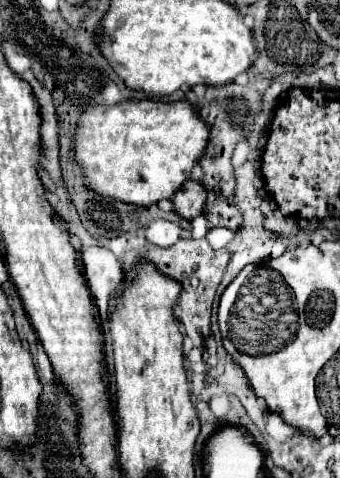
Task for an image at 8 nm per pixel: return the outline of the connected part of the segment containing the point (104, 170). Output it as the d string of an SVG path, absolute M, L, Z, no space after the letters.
M143 99L143 101L121 101L121 103L117 103L117 105L105 105L105 107L103 107L103 105L97 105L97 109L87 109L87 111L81 115L81 121L79 121L79 125L77 125L77 137L75 137L77 161L79 161L81 167L83 167L87 187L95 189L97 193L109 195L111 199L119 199L119 201L133 203L133 205L153 205L153 203L159 203L159 201L163 201L163 199L171 199L171 197L183 187L183 183L191 179L191 169L201 161L201 157L203 157L205 151L207 151L209 137L211 137L209 129L211 129L211 127L199 117L199 113L193 109L193 105L191 105L187 99L173 101L173 103Z

